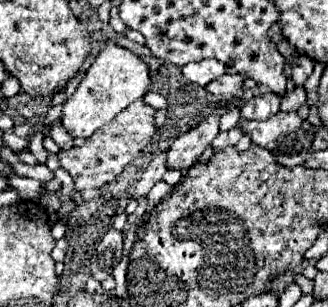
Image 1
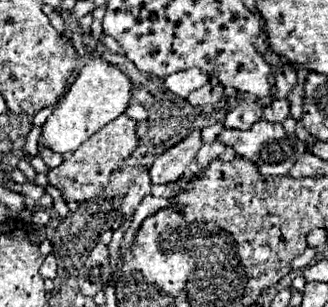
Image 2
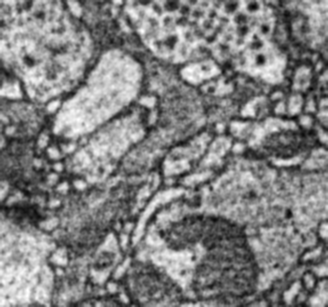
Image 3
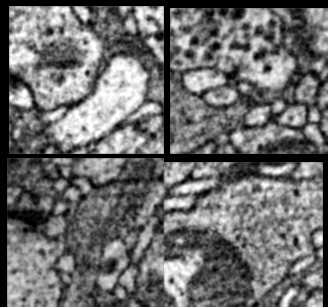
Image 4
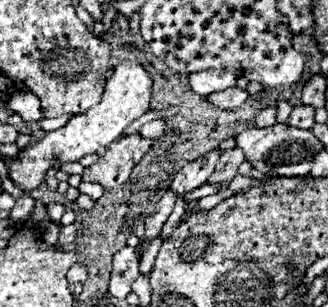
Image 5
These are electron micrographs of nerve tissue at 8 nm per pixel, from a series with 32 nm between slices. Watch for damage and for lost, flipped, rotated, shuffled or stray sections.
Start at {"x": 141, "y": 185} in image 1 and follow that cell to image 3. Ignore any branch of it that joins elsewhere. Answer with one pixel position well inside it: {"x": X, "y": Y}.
{"x": 154, "y": 182}

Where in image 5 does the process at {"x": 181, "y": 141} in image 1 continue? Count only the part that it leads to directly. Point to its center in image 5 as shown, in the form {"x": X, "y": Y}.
{"x": 196, "y": 174}

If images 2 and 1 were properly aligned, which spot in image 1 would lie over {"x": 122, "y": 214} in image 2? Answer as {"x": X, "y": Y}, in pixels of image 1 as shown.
{"x": 135, "y": 202}

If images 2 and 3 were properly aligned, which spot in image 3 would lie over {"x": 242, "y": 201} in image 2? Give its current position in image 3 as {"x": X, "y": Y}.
{"x": 255, "y": 192}

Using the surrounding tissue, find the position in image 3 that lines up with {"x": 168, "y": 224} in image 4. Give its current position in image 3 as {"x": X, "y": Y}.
{"x": 174, "y": 216}

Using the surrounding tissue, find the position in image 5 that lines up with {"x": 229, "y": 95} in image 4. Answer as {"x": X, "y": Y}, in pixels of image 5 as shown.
{"x": 239, "y": 95}

